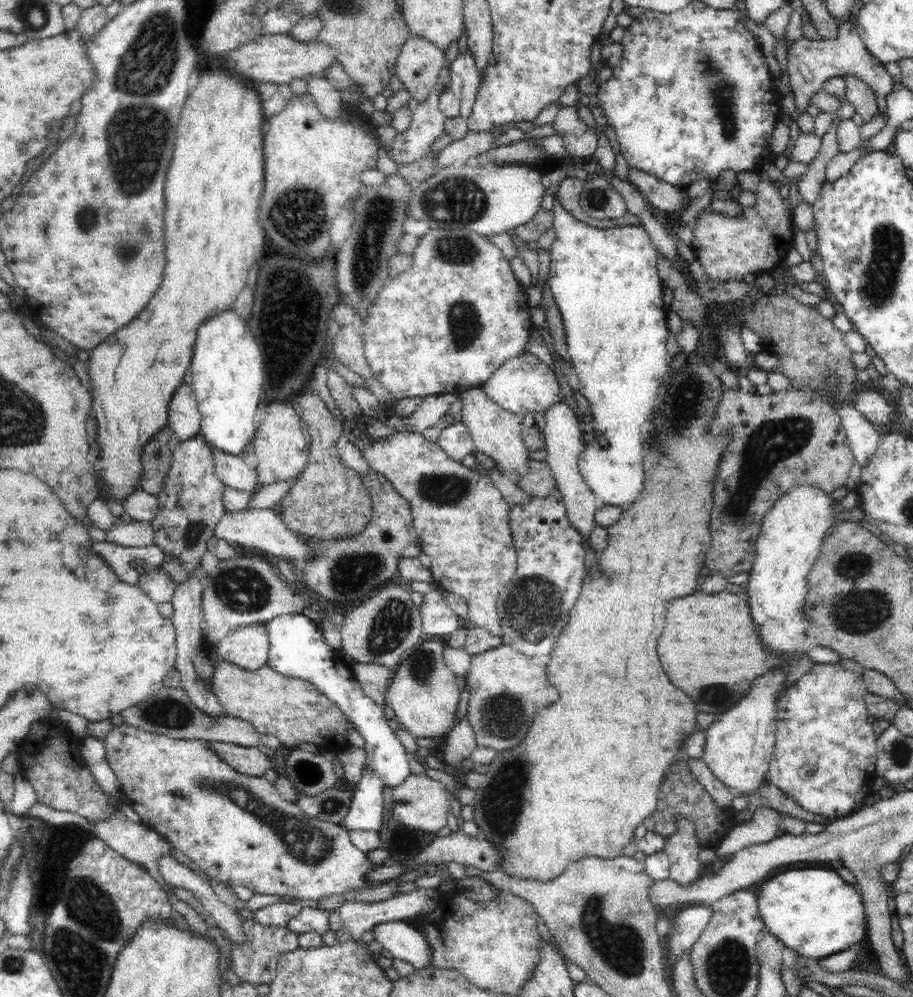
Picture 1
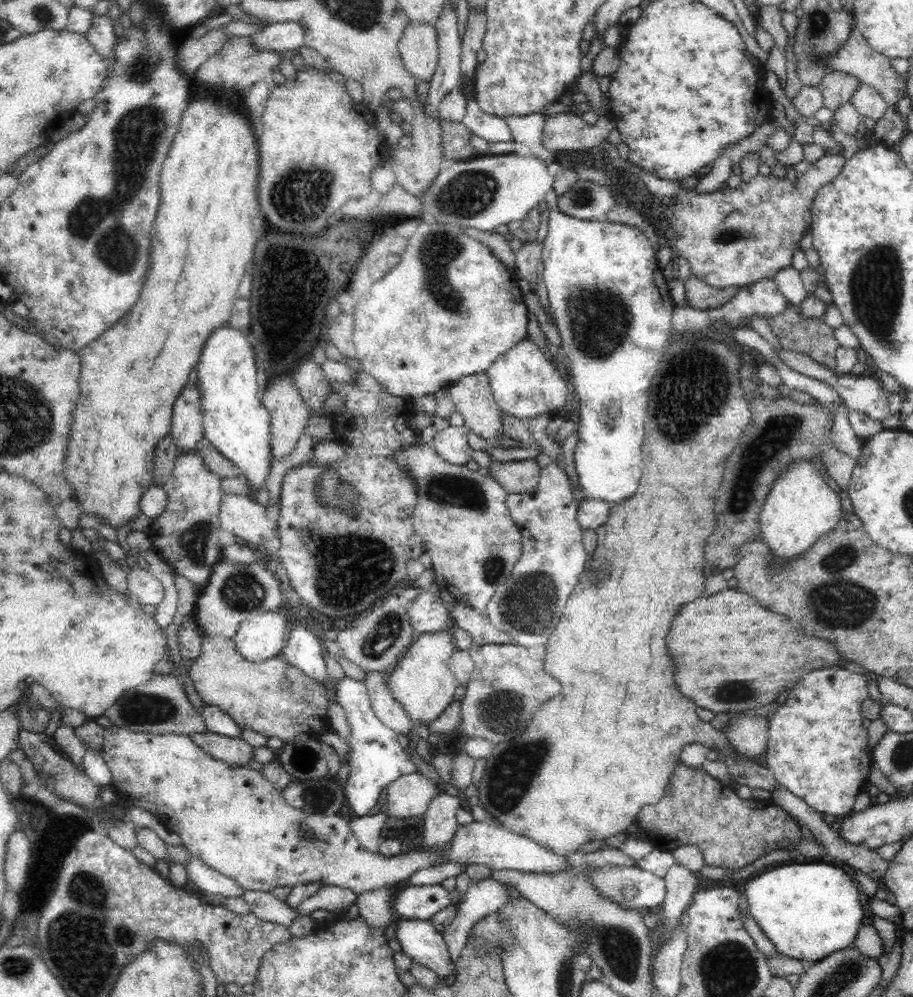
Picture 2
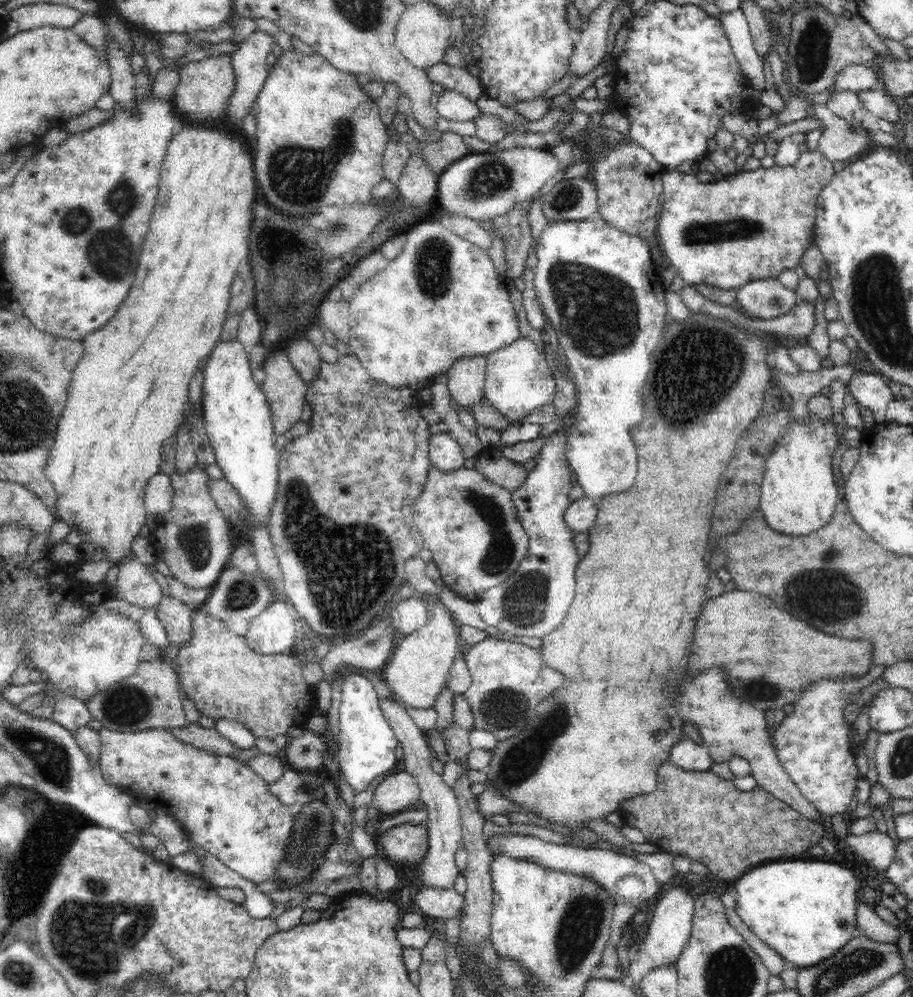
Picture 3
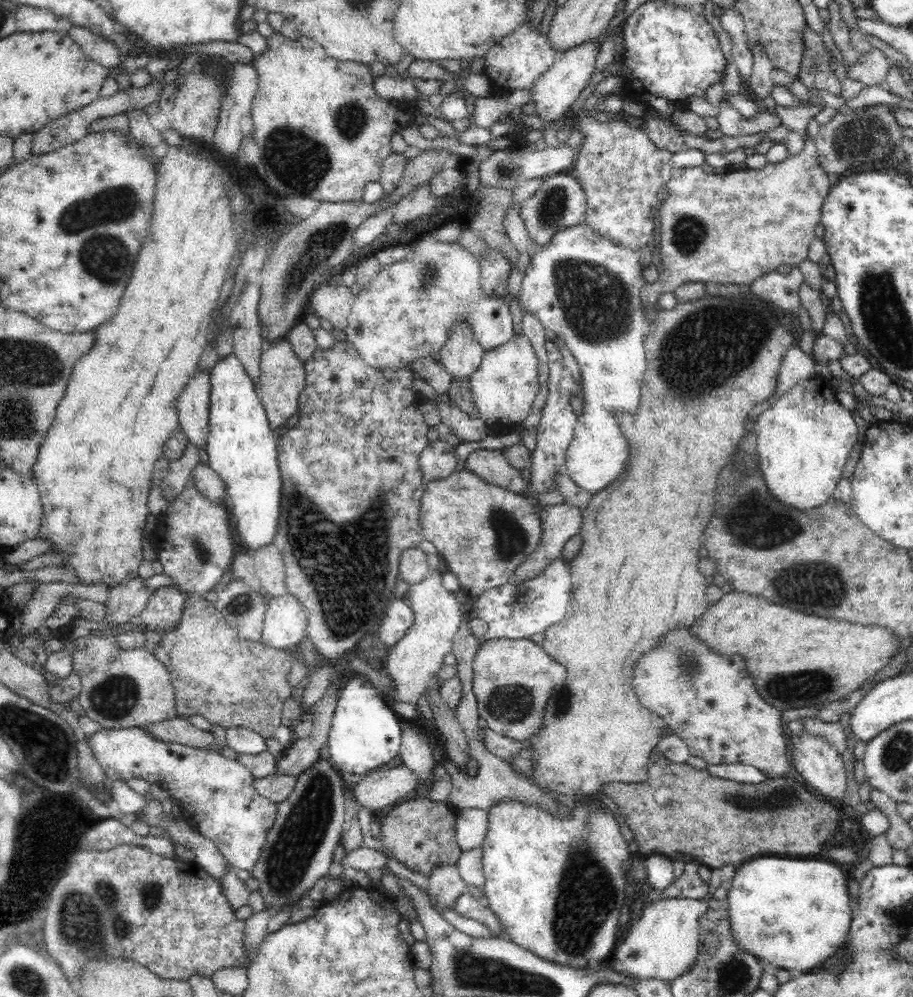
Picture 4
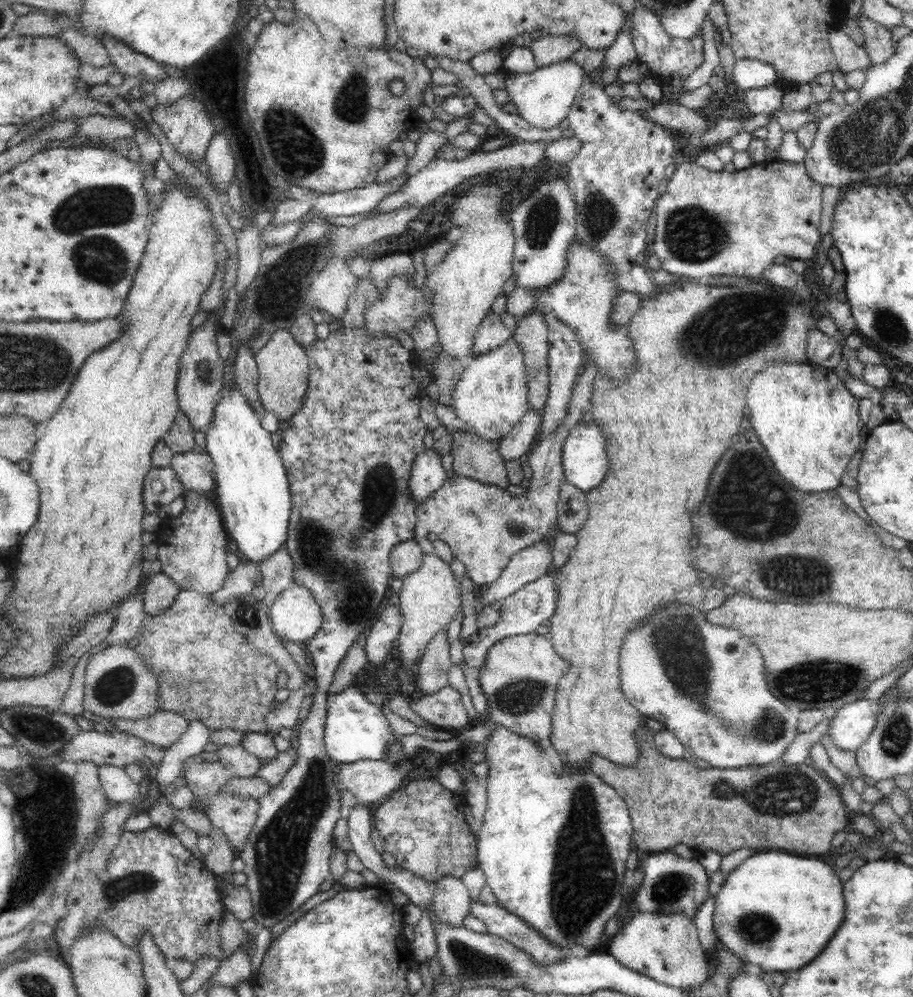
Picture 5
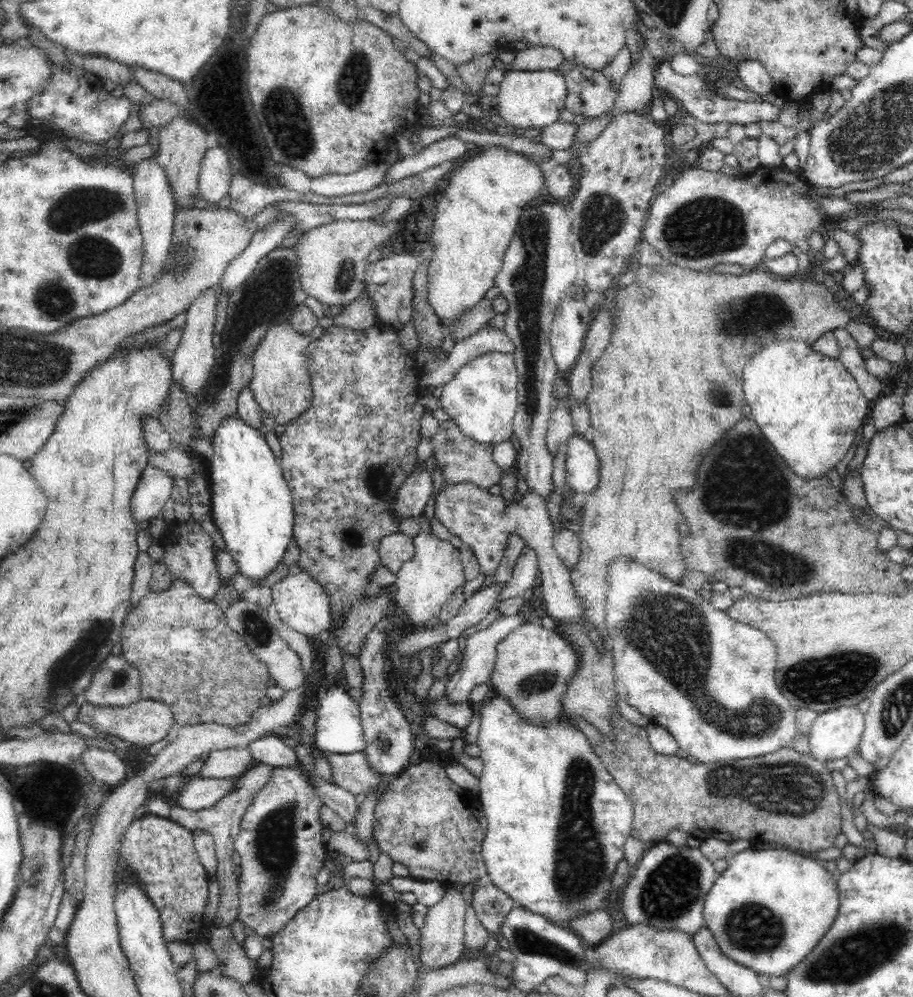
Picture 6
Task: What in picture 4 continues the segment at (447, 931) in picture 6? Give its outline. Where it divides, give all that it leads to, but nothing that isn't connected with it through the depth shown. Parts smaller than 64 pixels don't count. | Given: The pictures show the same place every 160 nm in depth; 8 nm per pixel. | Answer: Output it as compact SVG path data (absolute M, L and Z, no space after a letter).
M446 863L435 865L428 881L428 892L436 898L438 904L448 909L454 906L454 902L465 892L467 886L460 877L458 868Z

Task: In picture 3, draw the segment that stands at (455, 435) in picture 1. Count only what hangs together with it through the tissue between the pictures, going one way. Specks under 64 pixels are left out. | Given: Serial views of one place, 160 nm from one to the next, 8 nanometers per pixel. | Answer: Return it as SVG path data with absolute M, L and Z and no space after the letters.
M449 433L433 435L429 442L429 459L440 470L450 472L464 466L465 456Z

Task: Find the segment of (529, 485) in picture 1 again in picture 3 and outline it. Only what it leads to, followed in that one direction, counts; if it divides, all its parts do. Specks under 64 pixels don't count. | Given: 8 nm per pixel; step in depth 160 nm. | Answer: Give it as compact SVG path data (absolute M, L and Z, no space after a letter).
M486 448L476 456L476 459L475 469L478 472L510 492L520 488L526 482L529 472L523 464L507 461L491 448Z

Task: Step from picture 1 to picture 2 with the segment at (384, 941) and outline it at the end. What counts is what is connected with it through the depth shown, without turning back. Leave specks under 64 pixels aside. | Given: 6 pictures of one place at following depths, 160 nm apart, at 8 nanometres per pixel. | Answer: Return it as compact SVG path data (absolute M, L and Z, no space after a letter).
M402 920L396 926L395 937L400 943L400 951L412 962L427 966L442 979L454 974L454 963L450 961L446 943L429 921Z

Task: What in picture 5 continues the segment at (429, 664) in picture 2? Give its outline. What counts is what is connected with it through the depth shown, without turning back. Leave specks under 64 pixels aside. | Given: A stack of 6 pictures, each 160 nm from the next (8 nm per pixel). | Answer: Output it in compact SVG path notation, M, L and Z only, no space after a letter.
M434 553L425 554L422 566L402 579L403 587L399 599L403 623L398 637L398 660L407 672L414 672L418 668L414 666L426 654L429 642L442 631L446 631L448 625L456 620L461 606L460 583L454 579L448 564Z

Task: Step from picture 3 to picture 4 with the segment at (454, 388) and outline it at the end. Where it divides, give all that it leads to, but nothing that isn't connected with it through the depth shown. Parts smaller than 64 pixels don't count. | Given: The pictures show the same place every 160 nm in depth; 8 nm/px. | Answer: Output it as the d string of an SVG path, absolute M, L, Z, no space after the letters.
M458 323L449 334L449 339L439 352L439 361L450 374L452 382L462 382L474 376L478 372L485 350L474 338L474 333L466 323Z

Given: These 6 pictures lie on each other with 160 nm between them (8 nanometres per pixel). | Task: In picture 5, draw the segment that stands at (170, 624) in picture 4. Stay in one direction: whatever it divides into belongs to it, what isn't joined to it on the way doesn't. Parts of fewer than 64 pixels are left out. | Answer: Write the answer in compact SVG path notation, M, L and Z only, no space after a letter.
M160 572L153 575L143 592L143 609L146 617L155 617L169 610L181 590L170 577Z

